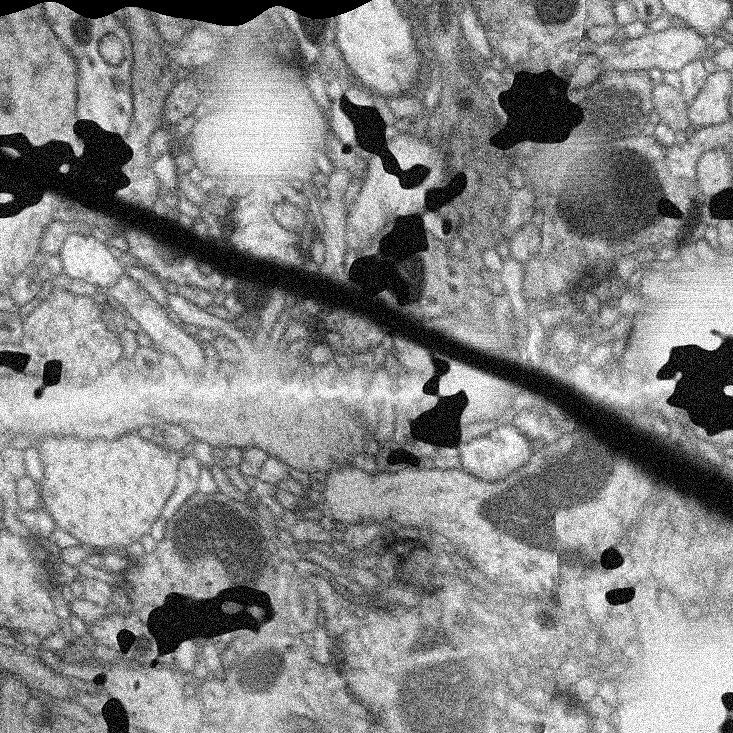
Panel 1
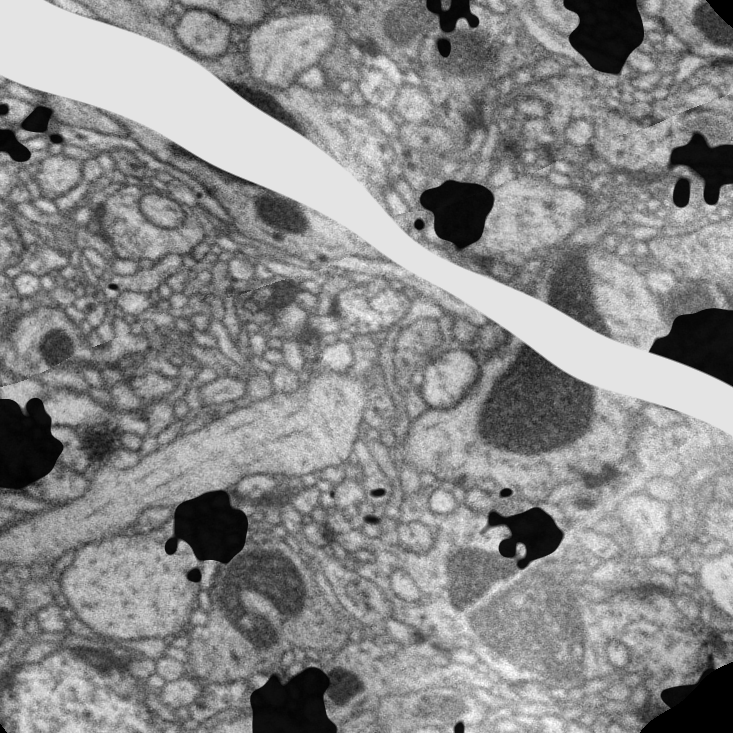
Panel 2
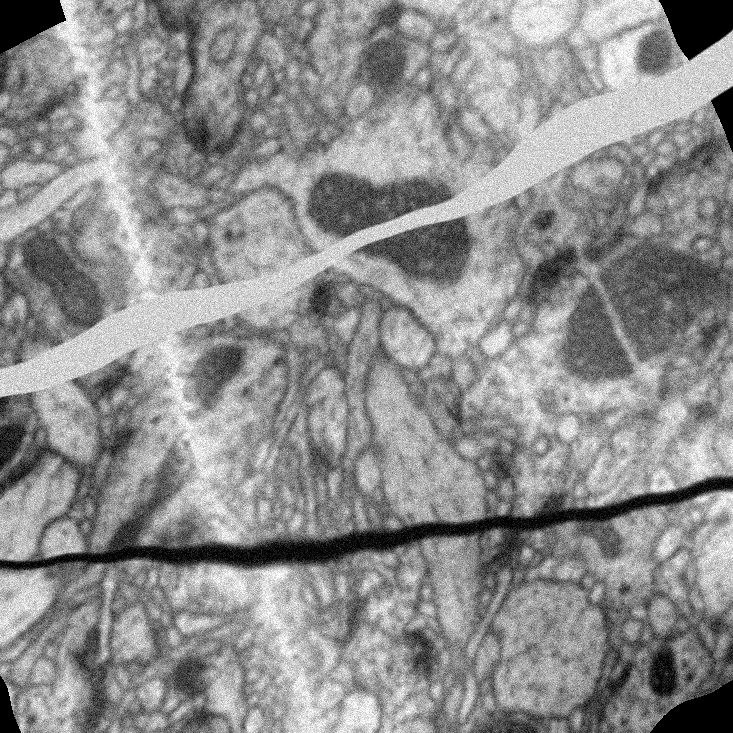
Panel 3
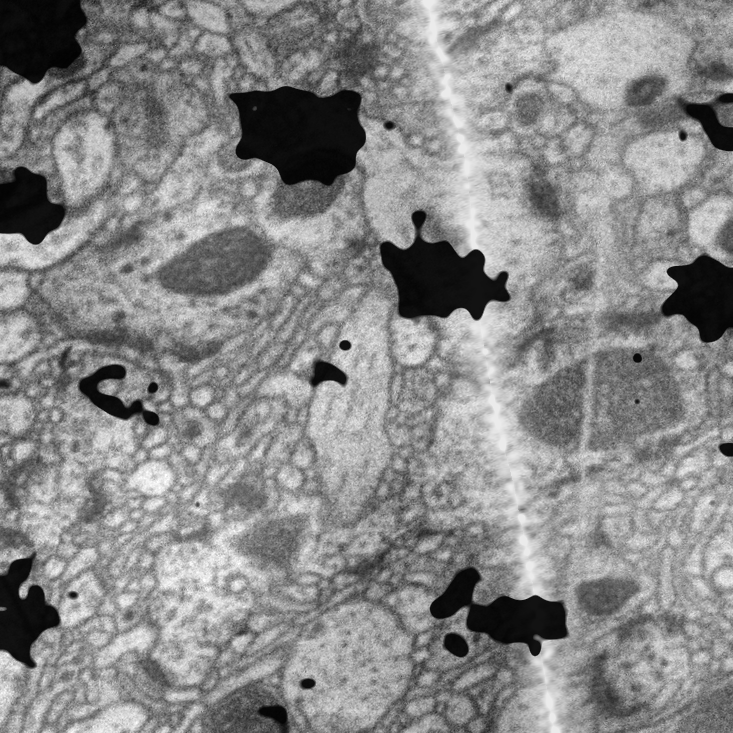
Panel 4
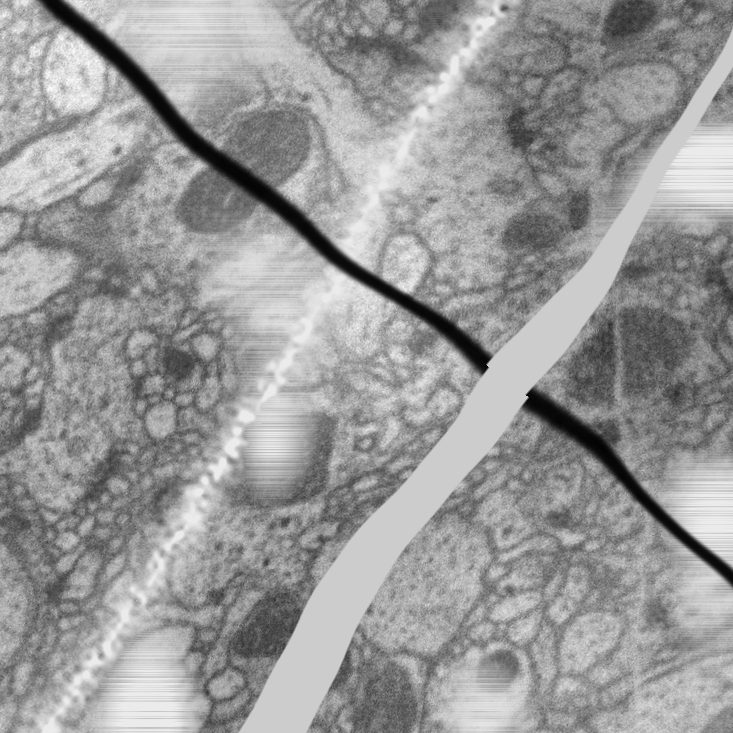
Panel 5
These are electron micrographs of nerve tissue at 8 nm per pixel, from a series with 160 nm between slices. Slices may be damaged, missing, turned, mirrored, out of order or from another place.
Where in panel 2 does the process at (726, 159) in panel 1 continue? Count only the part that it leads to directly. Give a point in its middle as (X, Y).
(550, 5)

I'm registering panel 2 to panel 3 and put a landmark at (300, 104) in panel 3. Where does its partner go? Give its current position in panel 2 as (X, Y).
(655, 218)

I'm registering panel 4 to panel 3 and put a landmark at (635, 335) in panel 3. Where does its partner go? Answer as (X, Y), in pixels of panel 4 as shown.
(596, 426)

